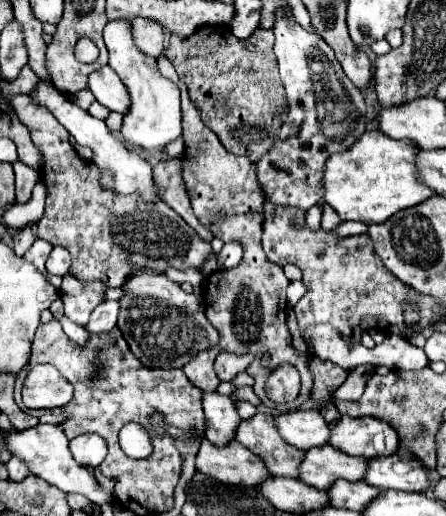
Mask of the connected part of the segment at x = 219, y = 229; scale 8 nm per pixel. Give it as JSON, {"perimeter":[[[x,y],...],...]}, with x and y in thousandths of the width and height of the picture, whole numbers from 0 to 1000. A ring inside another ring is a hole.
{"perimeter":[[[354,110],[354,134],[368,149],[390,157],[408,176],[408,223],[413,223],[413,355],[430,390],[435,417],[448,424],[457,440],[466,440],[484,459],[498,467],[529,463],[547,475],[547,502],[538,514],[520,521],[489,525],[484,541],[462,545],[457,560],[457,591],[466,622],[493,641],[493,665],[466,680],[453,680],[435,696],[426,696],[413,707],[413,723],[422,734],[439,738],[444,750],[457,758],[457,700],[480,700],[480,692],[493,680],[520,680],[520,684],[565,684],[570,700],[552,715],[556,727],[570,731],[570,758],[592,785],[614,793],[619,781],[596,767],[594,746],[601,727],[632,703],[650,703],[668,715],[675,733],[673,766],[659,777],[661,793],[673,791],[677,781],[691,777],[695,754],[700,754],[700,727],[691,719],[691,692],[668,688],[650,672],[646,634],[641,634],[641,552],[646,541],[637,537],[632,517],[605,510],[587,483],[587,448],[592,448],[592,386],[583,386],[583,362],[574,362],[574,331],[570,316],[561,316],[547,304],[520,300],[502,289],[493,269],[480,254],[471,254],[422,188],[422,176],[413,161],[399,153],[386,122],[372,110]],[[637,576],[637,579],[632,579]],[[637,595],[637,599],[632,599]],[[592,684],[610,688],[605,711],[583,707],[583,692]]]}

